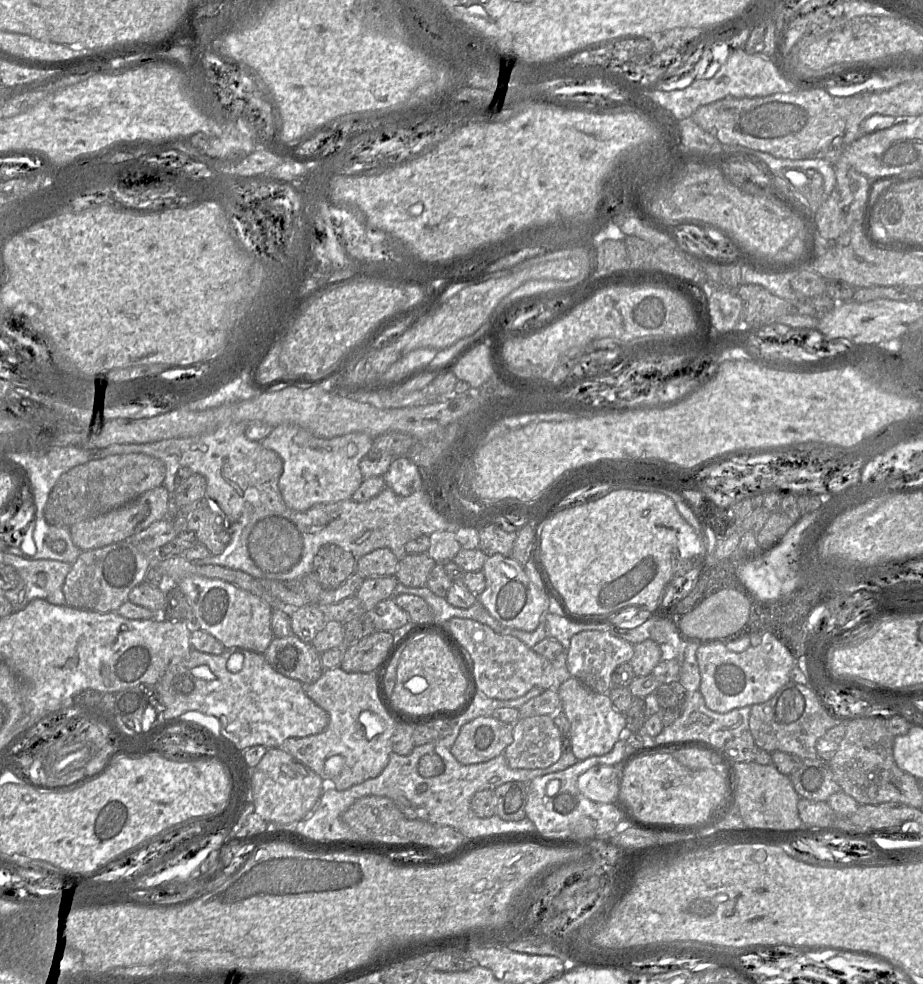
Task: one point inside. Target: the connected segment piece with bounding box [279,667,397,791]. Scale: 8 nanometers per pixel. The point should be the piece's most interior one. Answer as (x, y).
(355, 746)

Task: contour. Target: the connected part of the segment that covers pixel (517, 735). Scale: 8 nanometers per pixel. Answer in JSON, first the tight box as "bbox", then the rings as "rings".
{"bbox":[503,715,562,769],"rings":[[[538,715],[519,718],[513,724],[513,741],[503,754],[511,768],[537,769],[554,764],[562,754],[562,734],[553,722],[551,715]]]}

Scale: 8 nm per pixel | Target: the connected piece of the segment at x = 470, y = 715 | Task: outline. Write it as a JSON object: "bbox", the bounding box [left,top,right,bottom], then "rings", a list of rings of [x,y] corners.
{"bbox":[451,687,543,729],"rings":[[[533,687],[523,696],[516,699],[500,700],[496,698],[487,697],[481,690],[476,694],[472,705],[469,710],[461,717],[451,722],[452,729],[455,726],[461,727],[467,722],[479,717],[479,716],[492,716],[492,713],[497,708],[517,708],[519,709],[531,698],[541,694],[543,692],[541,687]]]}

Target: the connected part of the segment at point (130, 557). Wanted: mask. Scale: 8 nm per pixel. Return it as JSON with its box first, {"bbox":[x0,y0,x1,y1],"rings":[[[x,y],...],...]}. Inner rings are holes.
{"bbox":[63,541,150,613],"rings":[[[128,541],[109,544],[99,549],[82,551],[71,564],[63,583],[66,605],[80,610],[99,613],[117,612],[128,600],[128,593],[143,583],[150,568],[150,558],[138,551]]]}

